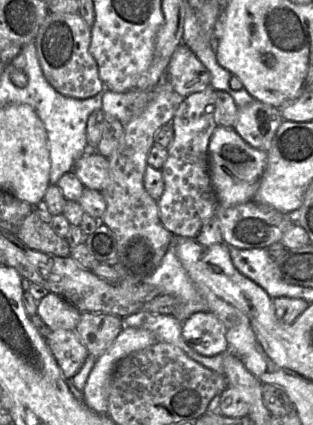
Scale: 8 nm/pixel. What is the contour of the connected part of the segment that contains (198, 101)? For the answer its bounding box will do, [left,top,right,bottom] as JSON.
[156,85,218,239]

